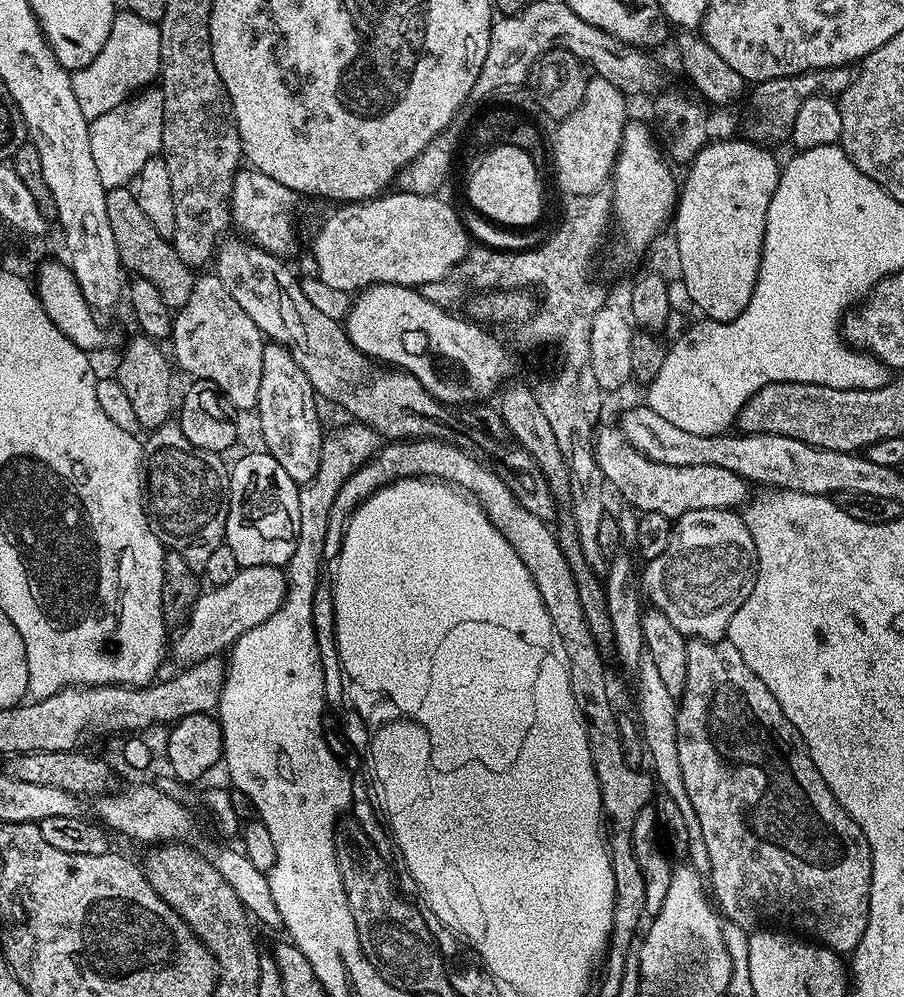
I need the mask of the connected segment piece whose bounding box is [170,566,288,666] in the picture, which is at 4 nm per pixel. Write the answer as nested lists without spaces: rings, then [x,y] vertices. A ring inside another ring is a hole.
[[[250,566],[241,568],[230,582],[218,584],[201,591],[198,602],[194,602],[192,612],[182,627],[175,633],[176,641],[171,641],[170,656],[181,660],[181,665],[197,664],[211,656],[227,653],[236,639],[246,630],[254,630],[278,606],[284,604],[288,596],[288,577],[283,567]]]

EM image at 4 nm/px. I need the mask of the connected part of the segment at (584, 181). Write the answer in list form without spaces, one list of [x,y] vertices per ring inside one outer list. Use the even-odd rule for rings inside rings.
[[[593,75],[586,86],[582,106],[555,125],[556,137],[550,140],[550,160],[556,163],[556,180],[565,197],[592,196],[609,183],[616,166],[616,155],[624,128],[630,122],[628,104],[618,86],[610,86],[606,78]]]

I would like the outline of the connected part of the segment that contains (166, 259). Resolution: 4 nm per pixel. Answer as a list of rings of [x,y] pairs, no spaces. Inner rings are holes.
[[[131,187],[109,188],[106,206],[110,218],[110,230],[114,230],[114,242],[118,246],[120,262],[133,277],[141,276],[146,282],[154,282],[162,294],[169,310],[179,310],[190,298],[194,290],[197,277],[192,276],[193,269],[172,249],[169,237],[158,234],[154,226],[150,226],[150,218],[142,214],[138,207],[135,191]]]

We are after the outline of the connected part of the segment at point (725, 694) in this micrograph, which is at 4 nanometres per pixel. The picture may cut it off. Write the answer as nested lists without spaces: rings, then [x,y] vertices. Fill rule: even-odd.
[[[728,639],[723,640],[688,640],[688,665],[686,666],[686,686],[684,695],[679,697],[676,710],[676,741],[678,742],[678,761],[682,766],[682,777],[686,786],[686,793],[690,796],[690,805],[698,814],[702,835],[706,840],[707,853],[710,856],[710,870],[707,879],[710,881],[710,892],[714,897],[714,904],[722,913],[723,919],[747,930],[755,929],[763,920],[769,920],[769,925],[776,926],[781,920],[789,929],[803,934],[808,938],[815,938],[824,947],[832,949],[837,954],[850,954],[862,942],[862,934],[866,934],[868,921],[868,895],[870,894],[870,878],[872,877],[872,851],[854,818],[846,814],[846,810],[834,798],[830,786],[818,774],[814,762],[810,758],[808,749],[804,746],[804,739],[798,730],[782,714],[774,694],[766,690],[762,678],[746,666],[746,658],[738,654]]]

